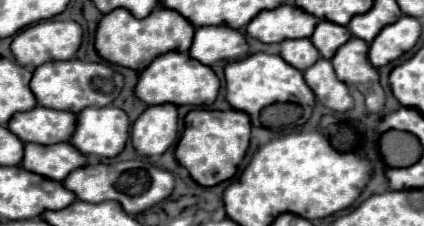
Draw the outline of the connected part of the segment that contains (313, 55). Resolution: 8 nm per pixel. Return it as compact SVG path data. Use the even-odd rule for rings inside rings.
M309 38L289 40L289 42L281 42L281 58L289 62L293 68L303 72L319 60L319 50L313 46Z

